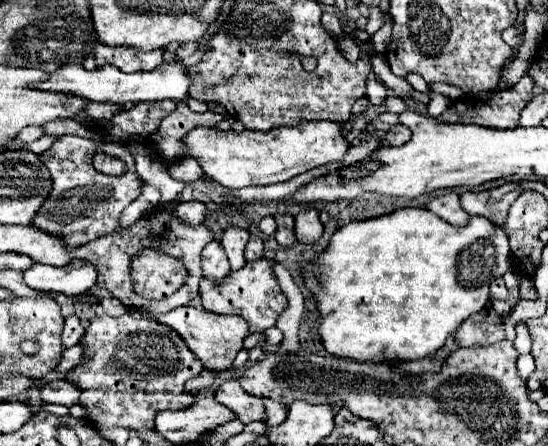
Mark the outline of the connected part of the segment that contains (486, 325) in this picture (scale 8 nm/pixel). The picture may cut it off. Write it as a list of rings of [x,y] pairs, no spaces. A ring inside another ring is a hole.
[[[493,309],[475,313],[461,325],[461,345],[491,345],[495,341],[505,339],[505,329],[503,329],[503,317],[497,315]]]

